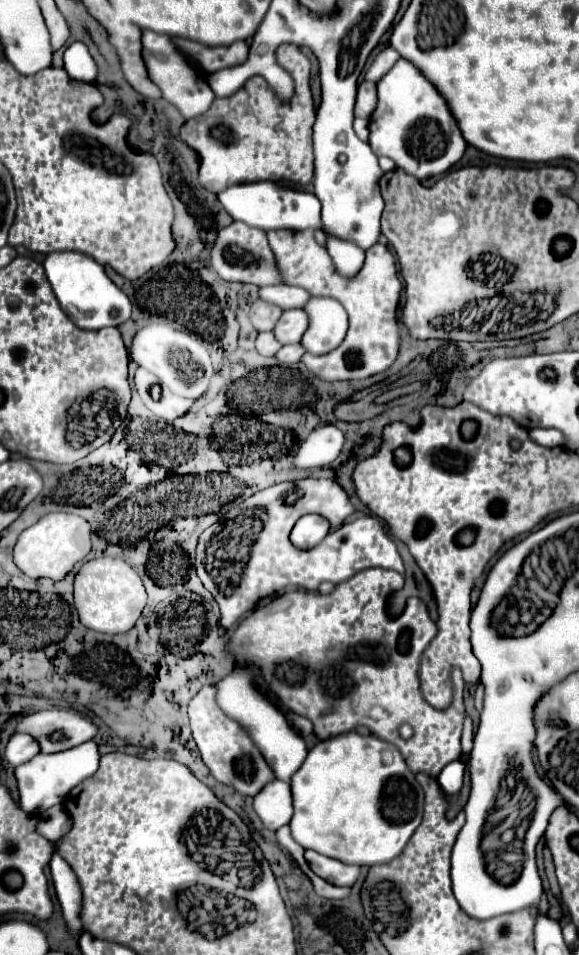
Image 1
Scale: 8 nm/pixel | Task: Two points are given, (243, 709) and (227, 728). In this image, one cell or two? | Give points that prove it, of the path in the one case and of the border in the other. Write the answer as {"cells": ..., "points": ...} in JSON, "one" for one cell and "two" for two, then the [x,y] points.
{"cells":"two","points":[[215,684],[217,688],[217,701],[220,708],[230,718],[239,721],[245,727],[252,740],[258,745],[264,760],[269,764]]}

